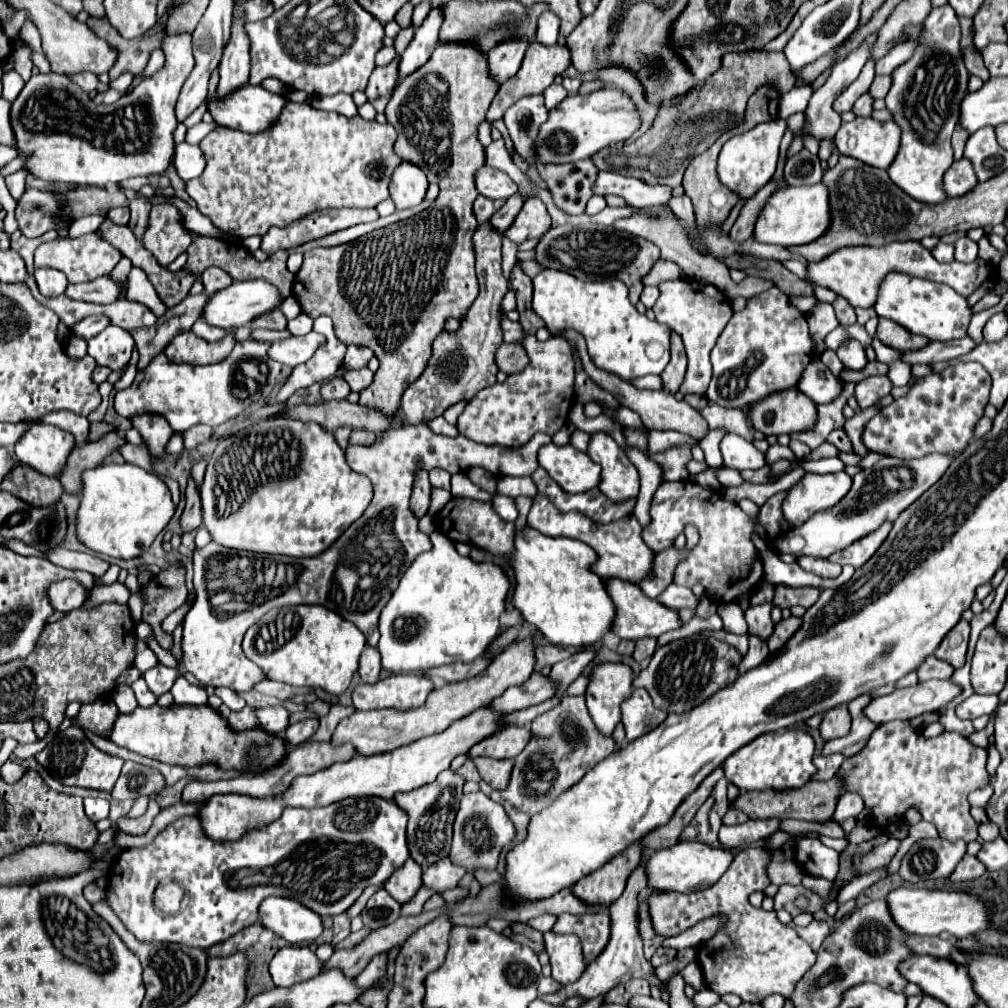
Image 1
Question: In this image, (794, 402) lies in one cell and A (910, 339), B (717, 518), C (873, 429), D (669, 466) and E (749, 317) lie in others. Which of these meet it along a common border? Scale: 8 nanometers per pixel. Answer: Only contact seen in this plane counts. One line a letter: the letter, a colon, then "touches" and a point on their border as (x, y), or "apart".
A: apart
B: apart
C: apart
D: apart
E: touches (772, 393)

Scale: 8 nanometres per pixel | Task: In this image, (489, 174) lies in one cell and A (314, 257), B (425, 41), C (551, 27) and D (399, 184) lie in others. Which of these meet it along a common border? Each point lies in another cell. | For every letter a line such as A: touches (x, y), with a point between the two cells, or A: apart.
A: touches (474, 179)
B: apart
C: apart
D: apart

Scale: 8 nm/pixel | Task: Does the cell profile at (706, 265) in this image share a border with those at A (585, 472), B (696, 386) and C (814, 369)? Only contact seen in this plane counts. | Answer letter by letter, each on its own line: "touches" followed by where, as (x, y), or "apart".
A: apart
B: touches (710, 285)
C: apart

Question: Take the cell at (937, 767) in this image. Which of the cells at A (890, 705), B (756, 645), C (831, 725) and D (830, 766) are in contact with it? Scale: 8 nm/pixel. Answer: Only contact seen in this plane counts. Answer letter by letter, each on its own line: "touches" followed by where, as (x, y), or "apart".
A: touches (894, 720)
B: apart
C: apart
D: touches (839, 767)

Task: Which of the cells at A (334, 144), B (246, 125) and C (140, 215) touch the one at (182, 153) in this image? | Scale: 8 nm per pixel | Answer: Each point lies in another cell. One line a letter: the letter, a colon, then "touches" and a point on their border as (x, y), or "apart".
A: touches (204, 166)
B: apart
C: apart

